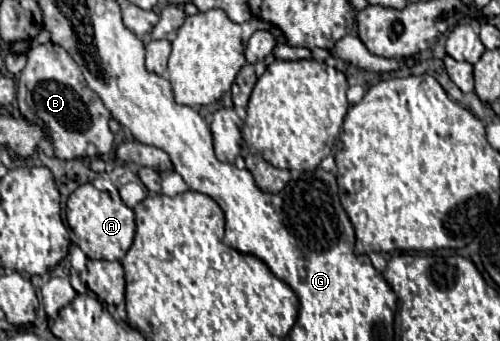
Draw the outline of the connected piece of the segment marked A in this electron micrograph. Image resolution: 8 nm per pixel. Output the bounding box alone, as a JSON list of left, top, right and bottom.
[67,177,135,260]

